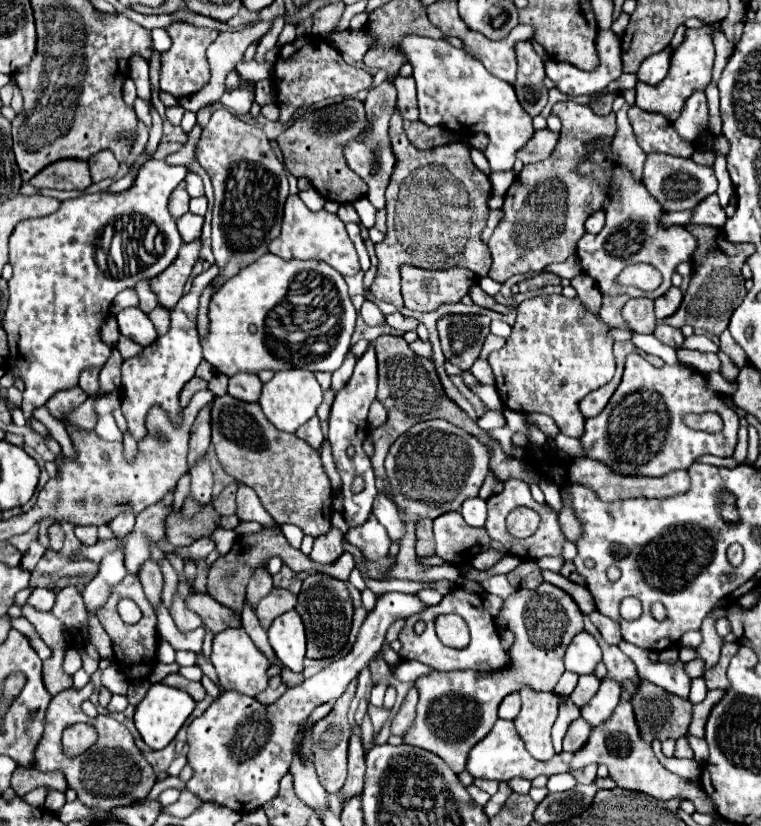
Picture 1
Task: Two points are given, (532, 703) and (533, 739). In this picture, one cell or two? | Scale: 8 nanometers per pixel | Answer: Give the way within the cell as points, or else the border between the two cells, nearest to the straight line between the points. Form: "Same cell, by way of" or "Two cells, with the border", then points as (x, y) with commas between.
Same cell, by way of (536, 721)

